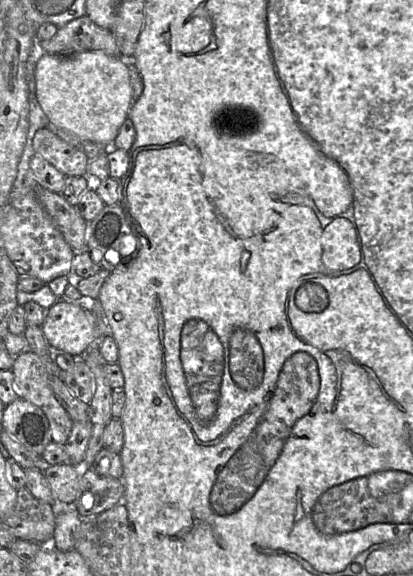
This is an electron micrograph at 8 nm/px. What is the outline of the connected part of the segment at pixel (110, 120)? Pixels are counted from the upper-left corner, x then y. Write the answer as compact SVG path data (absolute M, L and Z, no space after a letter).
M35 41L36 97L50 124L103 145L111 145L132 107L128 61L103 51L81 51L70 56L38 51Z

